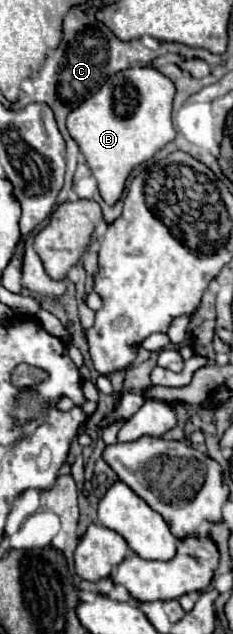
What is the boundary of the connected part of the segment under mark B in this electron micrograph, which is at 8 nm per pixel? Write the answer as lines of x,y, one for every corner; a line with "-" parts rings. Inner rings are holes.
129,67
121,73
115,73
93,97
83,101
77,109
73,109
73,113
69,113
67,129
71,137
79,143
79,149
83,151
87,165
93,171
93,177
97,179
105,203
113,205
121,197
125,181
135,165
145,163
161,147
175,139
175,129
171,123
173,97
175,85
169,77
157,73
157,69
153,67
-
125,83
133,85
139,97
137,107
125,117
119,117
113,109
113,91
117,85

